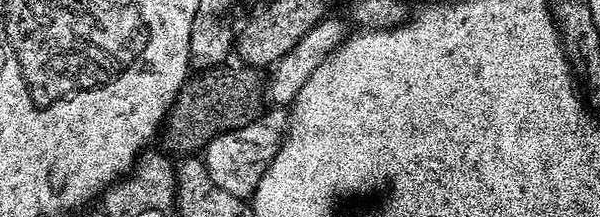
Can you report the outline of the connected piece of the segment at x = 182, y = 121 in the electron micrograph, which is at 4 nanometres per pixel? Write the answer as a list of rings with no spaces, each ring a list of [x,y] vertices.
[[[257,67],[225,68],[197,71],[186,80],[173,100],[159,137],[159,141],[165,144],[166,154],[178,153],[177,157],[181,159],[200,154],[217,136],[259,121],[261,108],[267,105],[267,81],[262,70]]]

